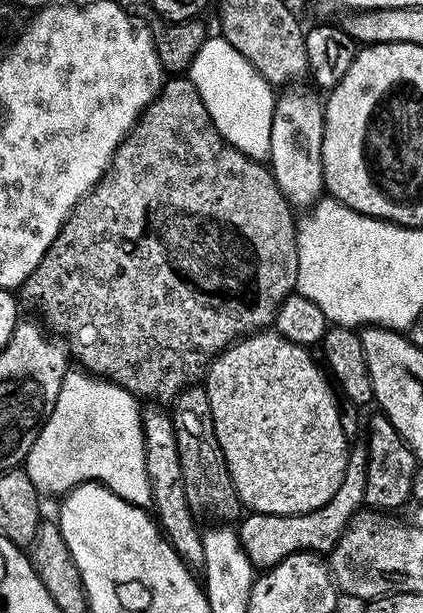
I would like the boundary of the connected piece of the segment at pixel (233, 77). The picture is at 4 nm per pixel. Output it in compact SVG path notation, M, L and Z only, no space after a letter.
M206 38L205 44L195 53L187 77L195 85L215 129L232 147L252 159L264 160L271 145L271 121L275 91L269 82L225 39Z

